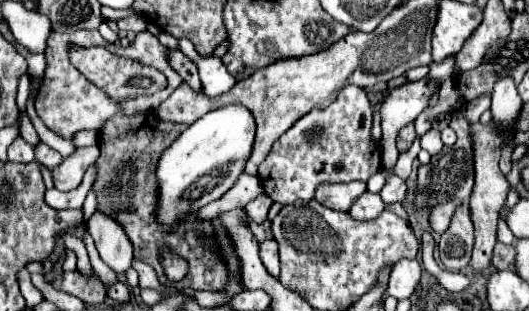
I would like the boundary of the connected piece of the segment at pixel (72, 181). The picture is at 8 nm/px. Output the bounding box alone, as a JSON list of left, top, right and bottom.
[53,145,101,191]

